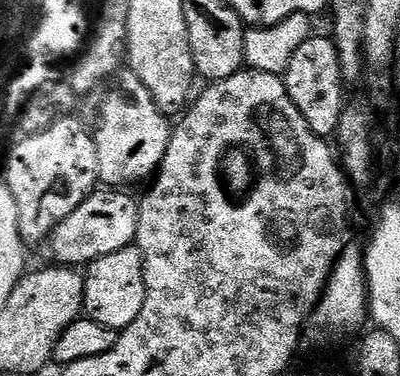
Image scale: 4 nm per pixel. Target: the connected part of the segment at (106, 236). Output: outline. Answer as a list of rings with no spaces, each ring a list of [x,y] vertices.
[[[101,190],[87,197],[75,214],[68,216],[48,237],[49,252],[57,259],[54,261],[61,266],[88,266],[94,260],[107,258],[107,254],[130,247],[137,238],[139,204],[136,199],[125,195],[129,194],[121,190]]]

